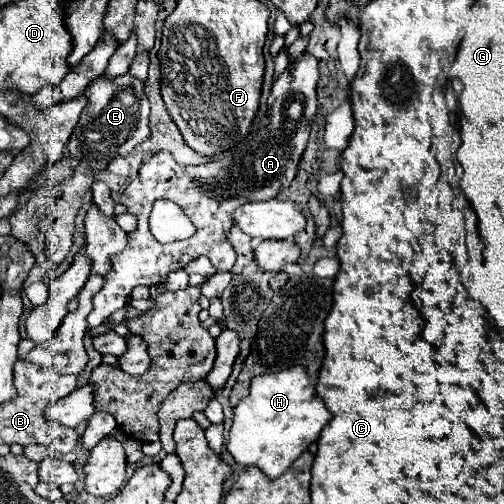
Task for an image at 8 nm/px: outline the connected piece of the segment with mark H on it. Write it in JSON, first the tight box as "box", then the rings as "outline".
{"box":[228,366,332,478],"outline":[[[300,366],[286,368],[282,372],[262,374],[252,380],[250,394],[234,408],[234,422],[228,434],[228,452],[242,466],[258,466],[268,478],[278,478],[284,474],[290,464],[320,436],[320,430],[332,420],[332,414],[326,410],[320,396],[316,396],[316,382]]]}

